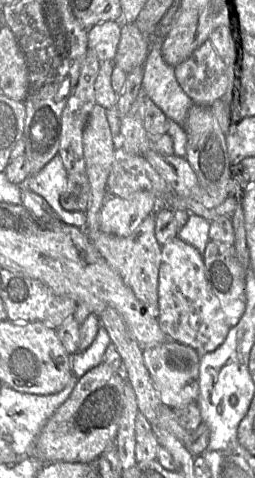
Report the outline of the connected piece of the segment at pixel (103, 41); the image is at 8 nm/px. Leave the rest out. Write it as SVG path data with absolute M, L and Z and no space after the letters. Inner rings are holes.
M105 21L88 29L88 49L93 50L100 61L114 60L121 37L122 22Z

